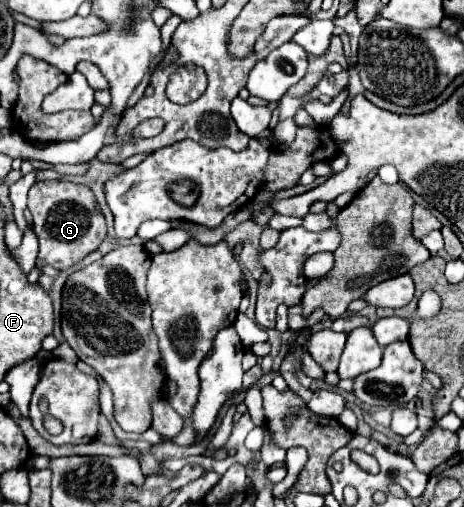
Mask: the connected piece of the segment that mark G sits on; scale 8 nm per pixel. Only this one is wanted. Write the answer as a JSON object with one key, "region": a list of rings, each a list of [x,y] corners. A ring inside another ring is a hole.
{"region":[[[68,180],[36,182],[28,192],[28,210],[32,212],[32,228],[40,242],[36,266],[48,264],[56,270],[66,270],[98,250],[106,238],[104,214],[98,210],[94,192],[84,184],[74,184]]]}

